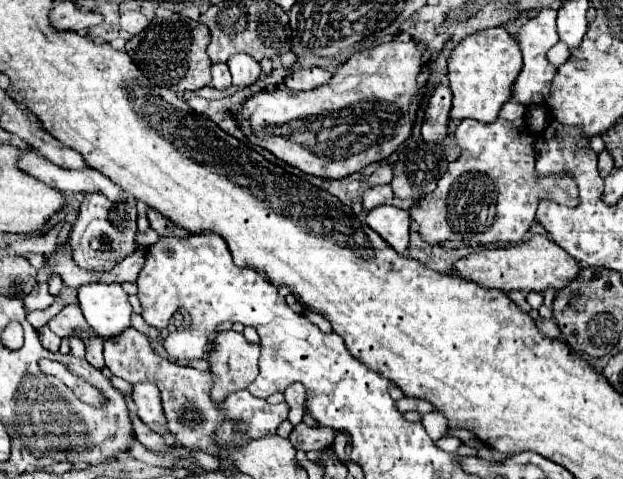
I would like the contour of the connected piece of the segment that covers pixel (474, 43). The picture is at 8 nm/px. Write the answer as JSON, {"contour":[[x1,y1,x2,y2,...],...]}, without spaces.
{"contour":[[485,28,465,36,449,56,449,86,453,92,453,104,449,116,453,120,481,120,493,122,501,106,511,98,511,86,523,68,521,50,513,36,503,28]]}

